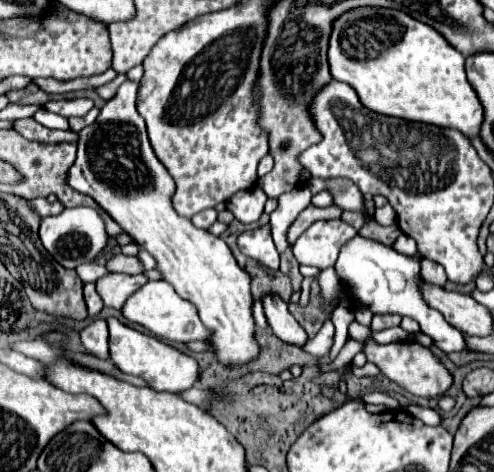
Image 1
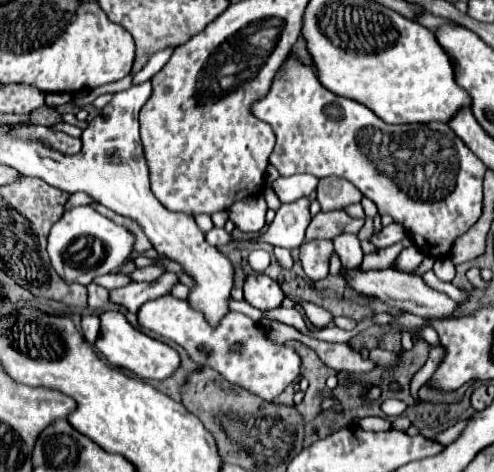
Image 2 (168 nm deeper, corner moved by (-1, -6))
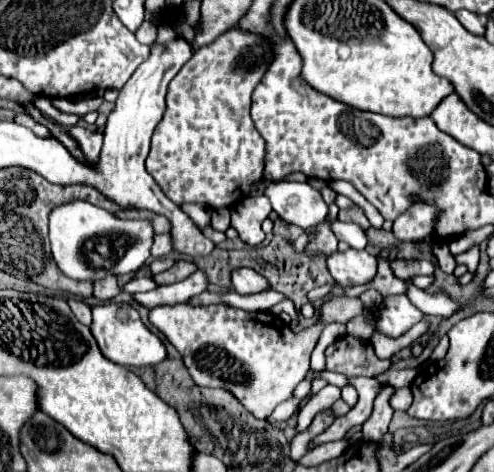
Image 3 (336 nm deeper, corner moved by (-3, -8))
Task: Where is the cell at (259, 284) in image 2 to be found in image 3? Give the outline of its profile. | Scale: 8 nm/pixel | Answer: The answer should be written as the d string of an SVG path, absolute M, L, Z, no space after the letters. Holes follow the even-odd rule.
M239 268L231 272L231 284L239 294L255 294L267 290L267 280L251 268Z

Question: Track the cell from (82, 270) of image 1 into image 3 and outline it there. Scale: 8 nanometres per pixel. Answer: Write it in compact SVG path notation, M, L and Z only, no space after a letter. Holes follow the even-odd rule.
M133 278L129 284L125 284L125 292L131 292L131 294L137 294L137 292L149 292L157 288L155 280L153 278Z

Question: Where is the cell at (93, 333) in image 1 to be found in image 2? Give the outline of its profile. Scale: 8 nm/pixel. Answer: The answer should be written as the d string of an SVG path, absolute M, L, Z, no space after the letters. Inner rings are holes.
M83 316L81 328L83 328L85 340L93 346L95 340L97 340L97 336L99 336L99 316Z

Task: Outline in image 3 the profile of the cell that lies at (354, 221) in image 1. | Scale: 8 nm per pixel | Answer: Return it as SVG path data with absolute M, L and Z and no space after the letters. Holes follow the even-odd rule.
M413 204L407 212L399 216L393 224L393 234L401 242L411 242L415 238L423 238L433 232L435 220L439 218L439 210L429 204Z

